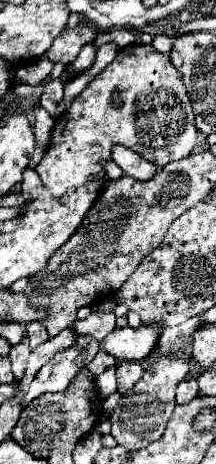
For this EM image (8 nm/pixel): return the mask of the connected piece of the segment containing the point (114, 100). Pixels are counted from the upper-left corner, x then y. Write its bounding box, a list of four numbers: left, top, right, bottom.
[35,44,197,194]

